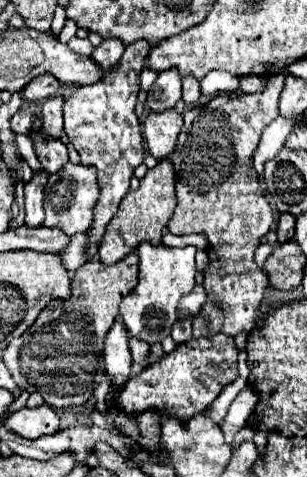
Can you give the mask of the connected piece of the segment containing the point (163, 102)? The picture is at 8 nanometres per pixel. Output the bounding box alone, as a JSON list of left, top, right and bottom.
[147,69,181,111]

